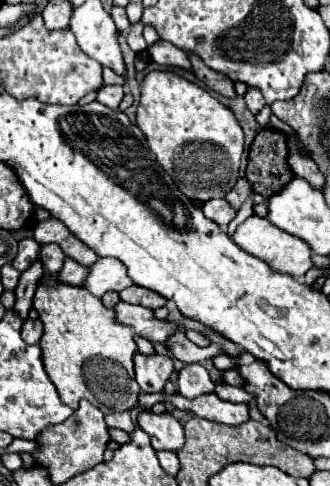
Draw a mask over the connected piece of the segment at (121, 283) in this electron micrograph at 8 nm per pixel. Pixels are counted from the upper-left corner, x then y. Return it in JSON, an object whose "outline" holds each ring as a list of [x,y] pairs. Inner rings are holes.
{"outline":[[[103,257],[93,267],[89,267],[89,277],[85,279],[85,289],[93,293],[95,297],[101,297],[107,291],[123,291],[125,287],[131,287],[133,281],[129,281],[129,275],[125,273],[125,265],[121,261]]]}

